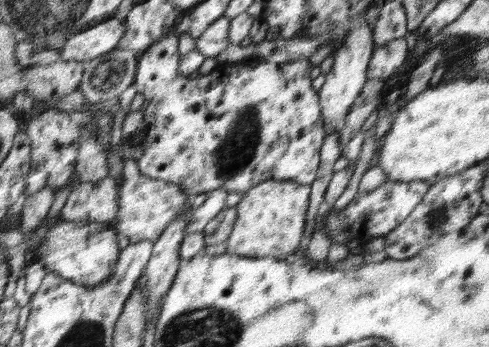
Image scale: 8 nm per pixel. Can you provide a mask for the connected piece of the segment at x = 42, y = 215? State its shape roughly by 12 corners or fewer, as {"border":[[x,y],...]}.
{"border":[[45,187],[26,199],[20,222],[33,231],[50,215],[58,190]]}

